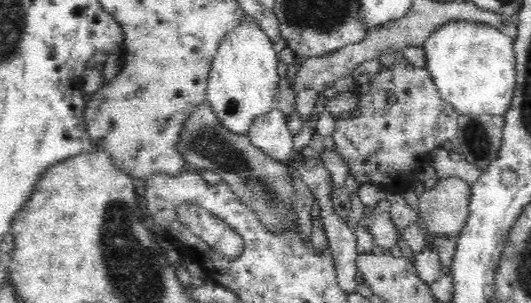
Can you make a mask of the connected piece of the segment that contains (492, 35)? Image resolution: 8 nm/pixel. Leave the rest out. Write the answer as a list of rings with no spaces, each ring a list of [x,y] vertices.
[[[450,20],[429,31],[427,39],[422,45],[425,53],[425,70],[435,88],[437,95],[443,101],[461,113],[498,113],[503,116],[509,107],[509,99],[513,95],[515,83],[515,54],[513,54],[513,38],[503,34],[498,26],[490,23],[477,22],[477,20]]]

